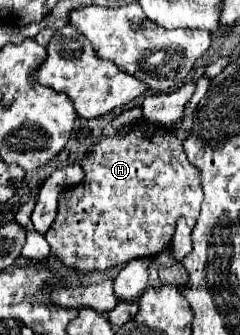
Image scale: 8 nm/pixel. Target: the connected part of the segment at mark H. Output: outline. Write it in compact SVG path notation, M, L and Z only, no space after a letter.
M182 120L172 126L132 122L116 128L114 134L94 144L94 148L80 162L84 180L60 194L58 216L46 232L52 252L66 268L88 274L94 270L104 272L136 258L154 258L168 250L178 218L186 218L190 228L196 224L196 218L200 216L202 188L200 170L188 162L182 148L188 134L192 134L192 128L186 128Z

